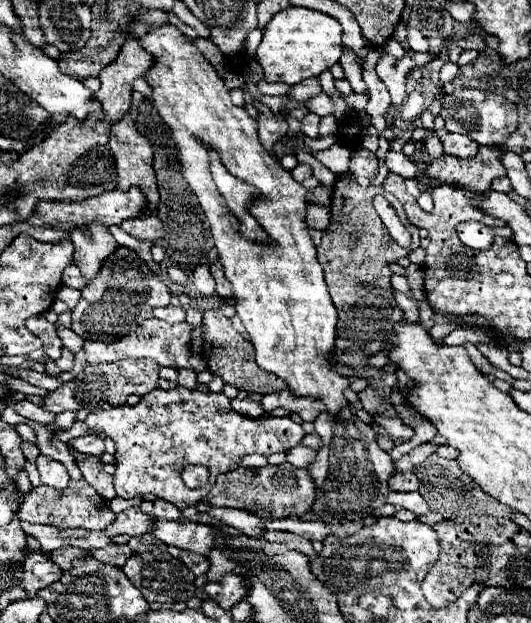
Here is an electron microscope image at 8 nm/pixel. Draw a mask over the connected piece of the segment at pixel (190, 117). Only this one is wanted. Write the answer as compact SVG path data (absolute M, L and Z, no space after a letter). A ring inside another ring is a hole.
M168 23L150 27L146 35L140 37L140 45L154 57L152 69L144 75L146 83L152 87L152 105L170 129L178 149L176 159L180 163L182 177L196 193L200 207L210 221L224 273L238 299L236 311L256 349L258 367L282 377L294 395L320 399L328 407L328 411L314 421L316 433L322 437L324 445L318 449L316 463L308 467L318 485L316 507L312 511L326 513L320 515L324 523L334 521L336 513L344 513L344 519L358 521L362 519L360 513L368 513L370 509L386 503L388 479L392 473L414 469L432 455L438 445L418 445L392 465L390 455L384 453L374 439L374 427L362 423L350 413L346 407L348 401L342 393L348 387L348 379L338 375L328 361L328 353L332 351L336 339L338 317L322 267L316 259L316 245L308 233L306 189L296 183L294 177L282 169L280 161L262 147L256 119L250 117L244 107L232 103L216 69L178 27ZM210 149L220 155L220 161L234 177L256 189L256 199L248 205L250 215L258 219L258 225L268 233L270 243L252 243L240 233L240 221L228 209L212 181Z

